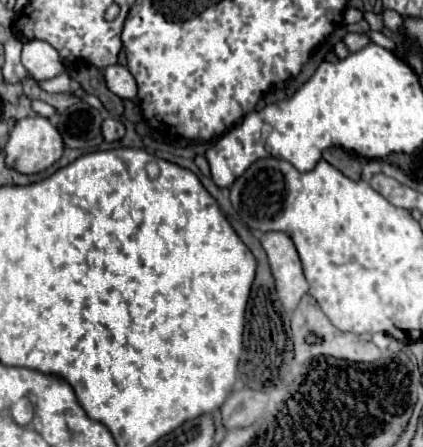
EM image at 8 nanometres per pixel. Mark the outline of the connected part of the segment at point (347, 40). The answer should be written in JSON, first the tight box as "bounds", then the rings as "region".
{"bounds":[343,33,371,53],"region":[[[347,33],[347,35],[343,37],[343,43],[347,45],[347,49],[349,49],[351,53],[355,53],[355,51],[363,49],[365,45],[369,45],[371,41],[369,41],[369,37],[363,35],[363,33]]]}

